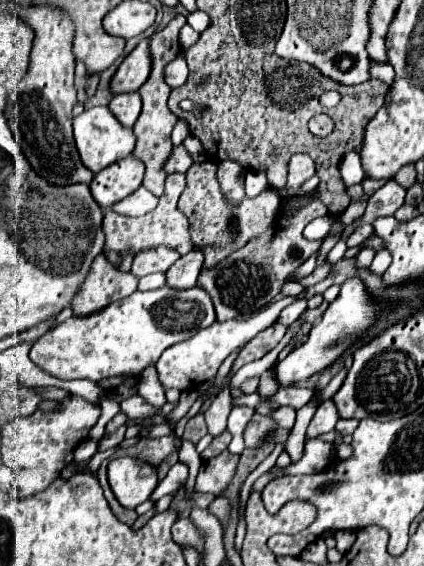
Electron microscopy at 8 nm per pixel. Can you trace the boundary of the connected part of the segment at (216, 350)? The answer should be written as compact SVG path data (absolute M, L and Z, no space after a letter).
M278 296L274 300L272 306L264 308L262 312L256 312L254 316L242 318L242 320L228 320L228 322L214 322L210 328L198 332L196 336L192 336L190 340L184 340L180 344L174 344L170 348L166 348L166 352L162 352L162 356L156 362L158 368L158 378L162 382L164 388L178 388L178 390L188 390L192 386L200 386L206 380L210 380L212 376L216 376L220 364L224 362L224 358L234 352L238 346L242 346L246 340L252 340L258 332L266 330L270 324L274 324L278 320L278 314L292 304L292 296Z

